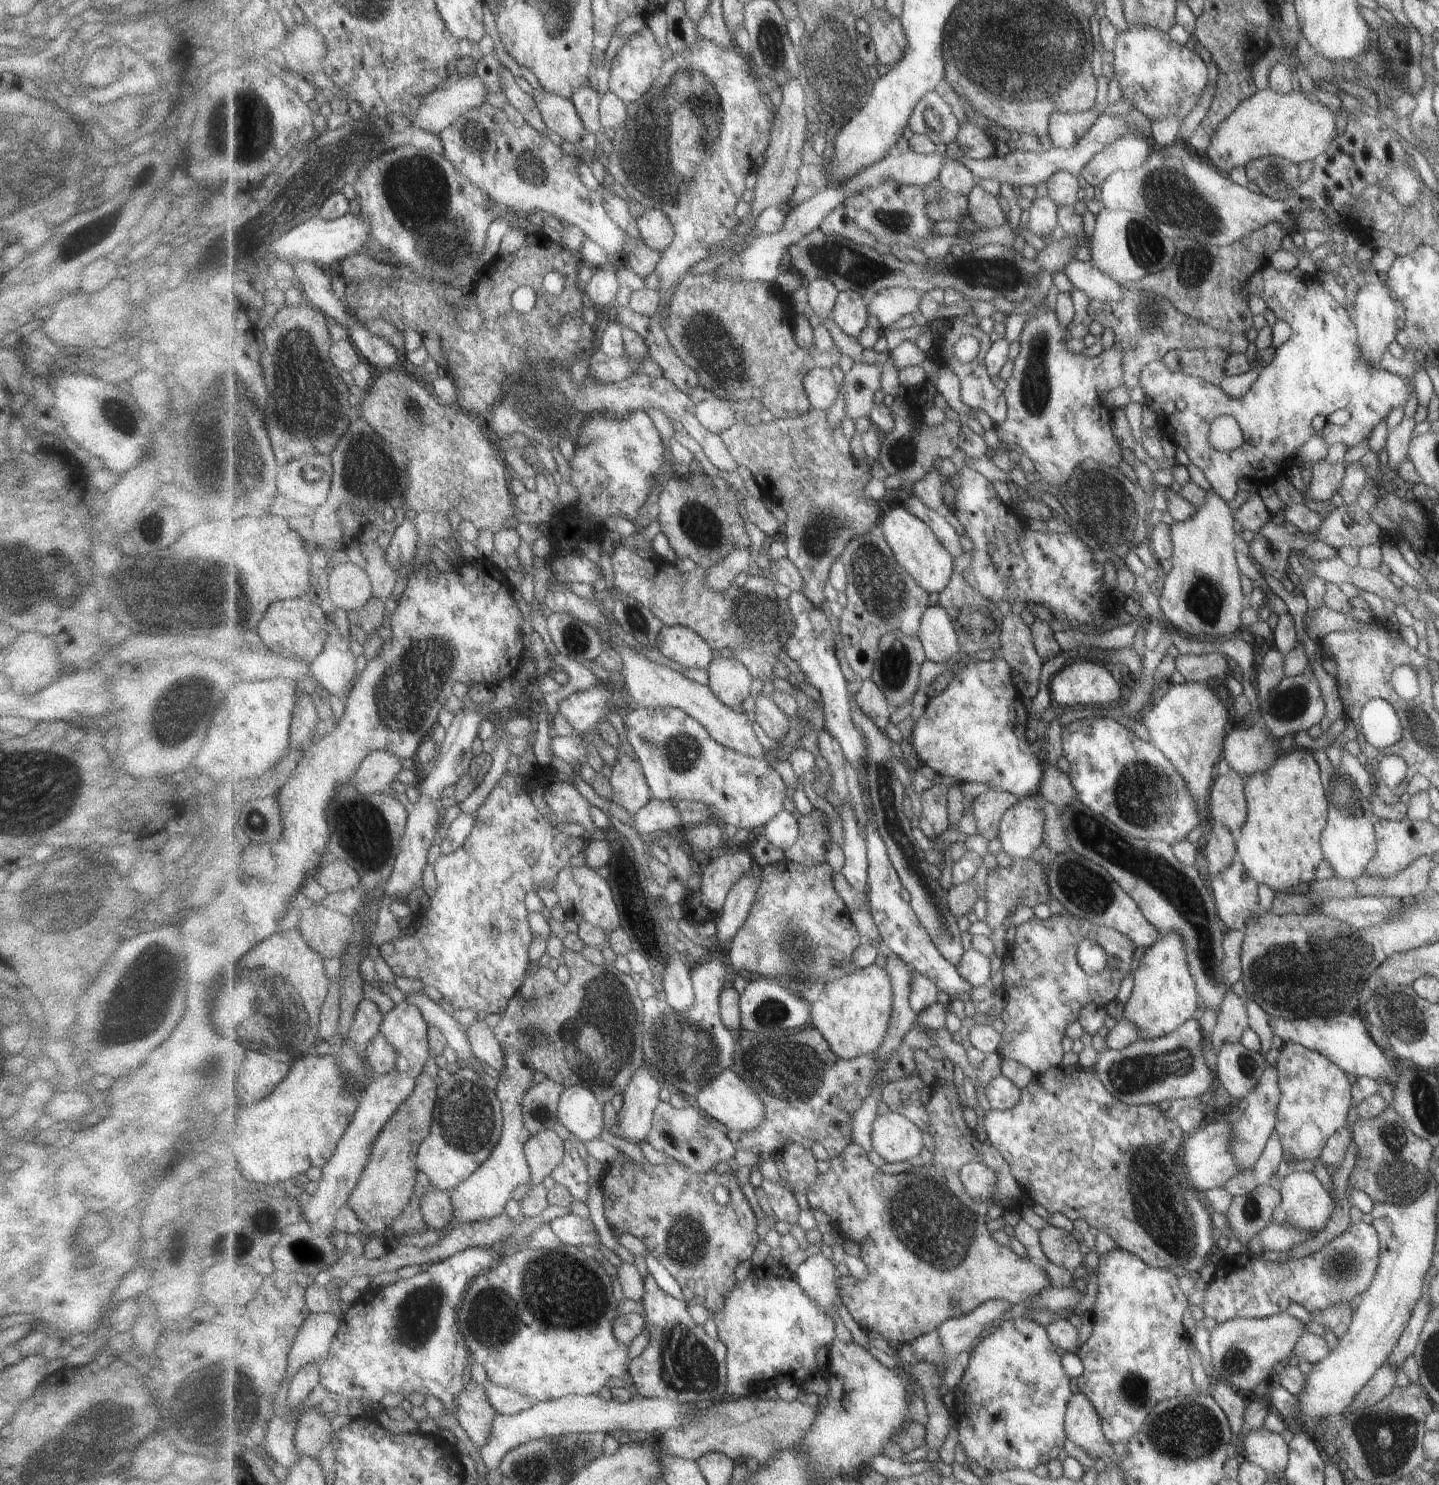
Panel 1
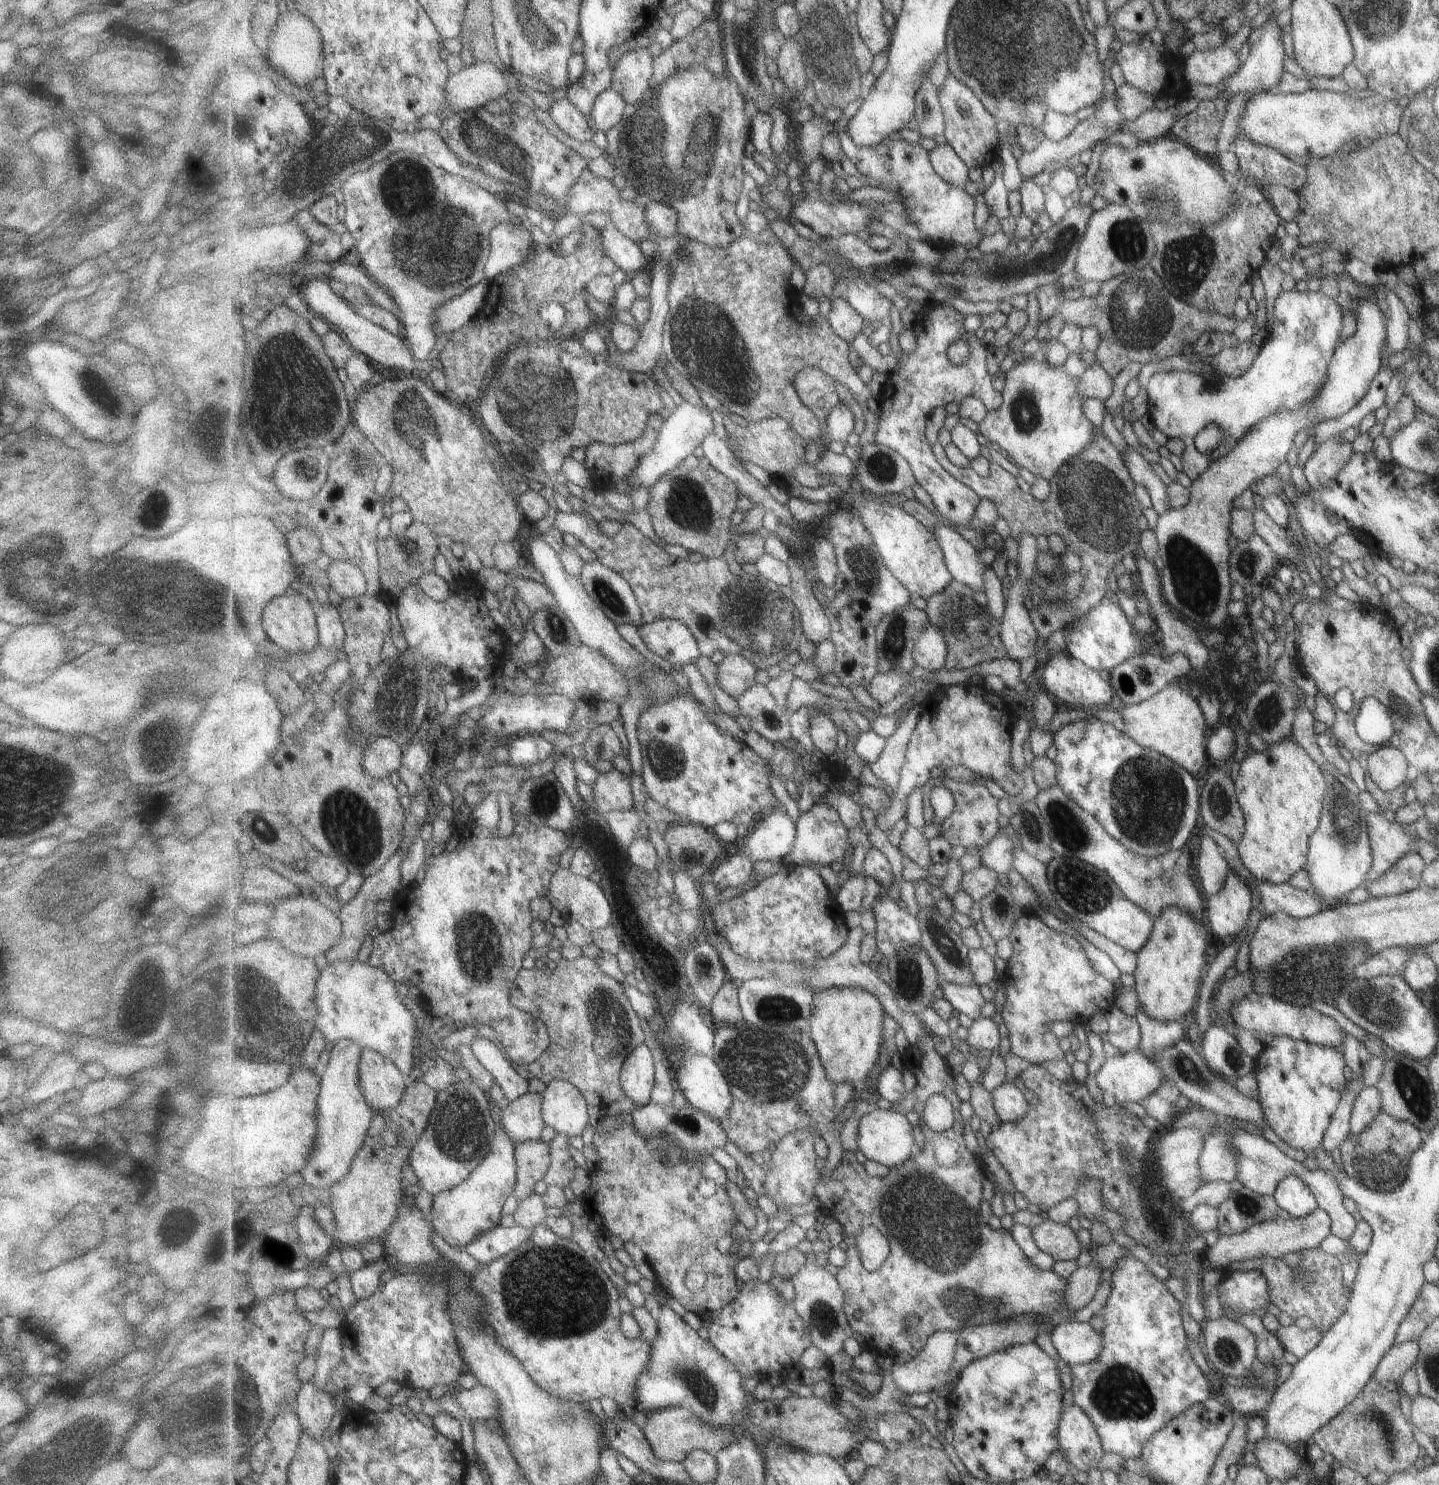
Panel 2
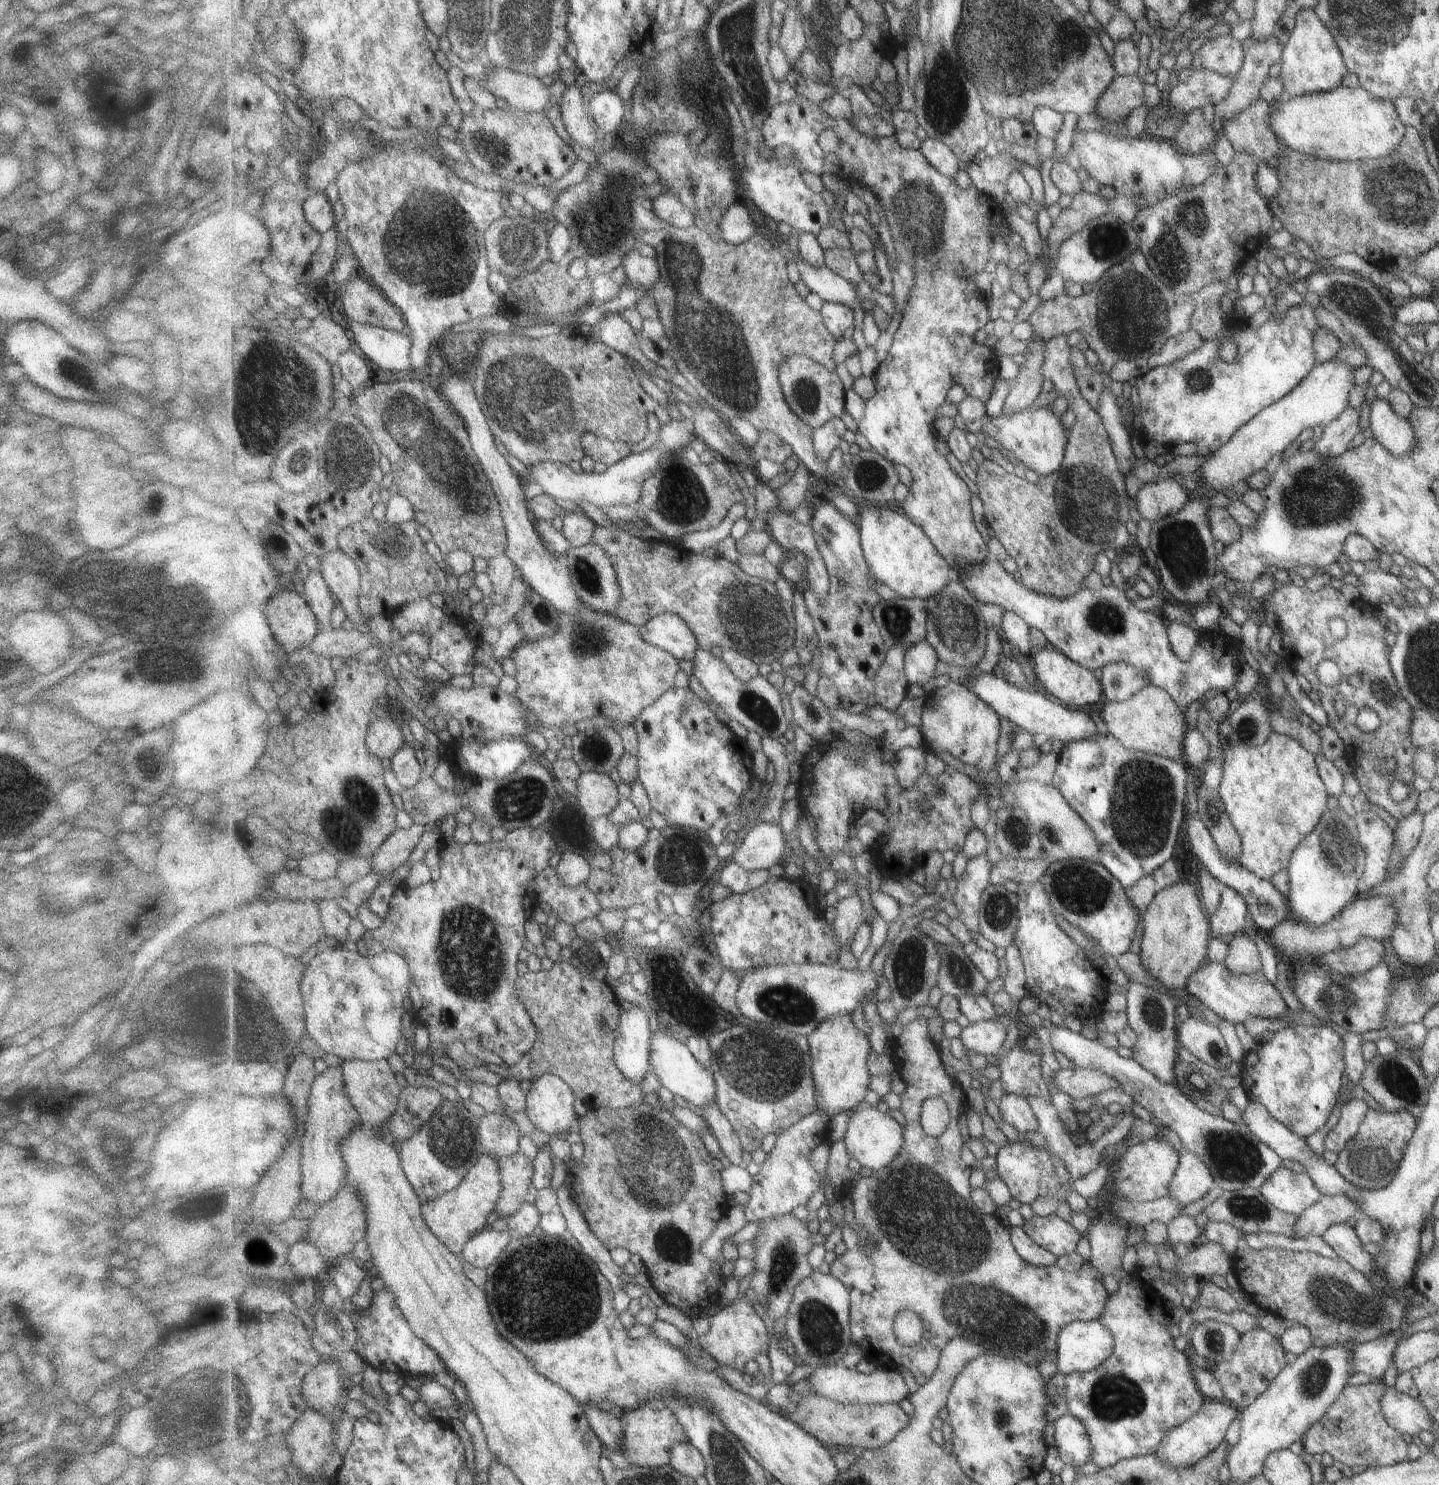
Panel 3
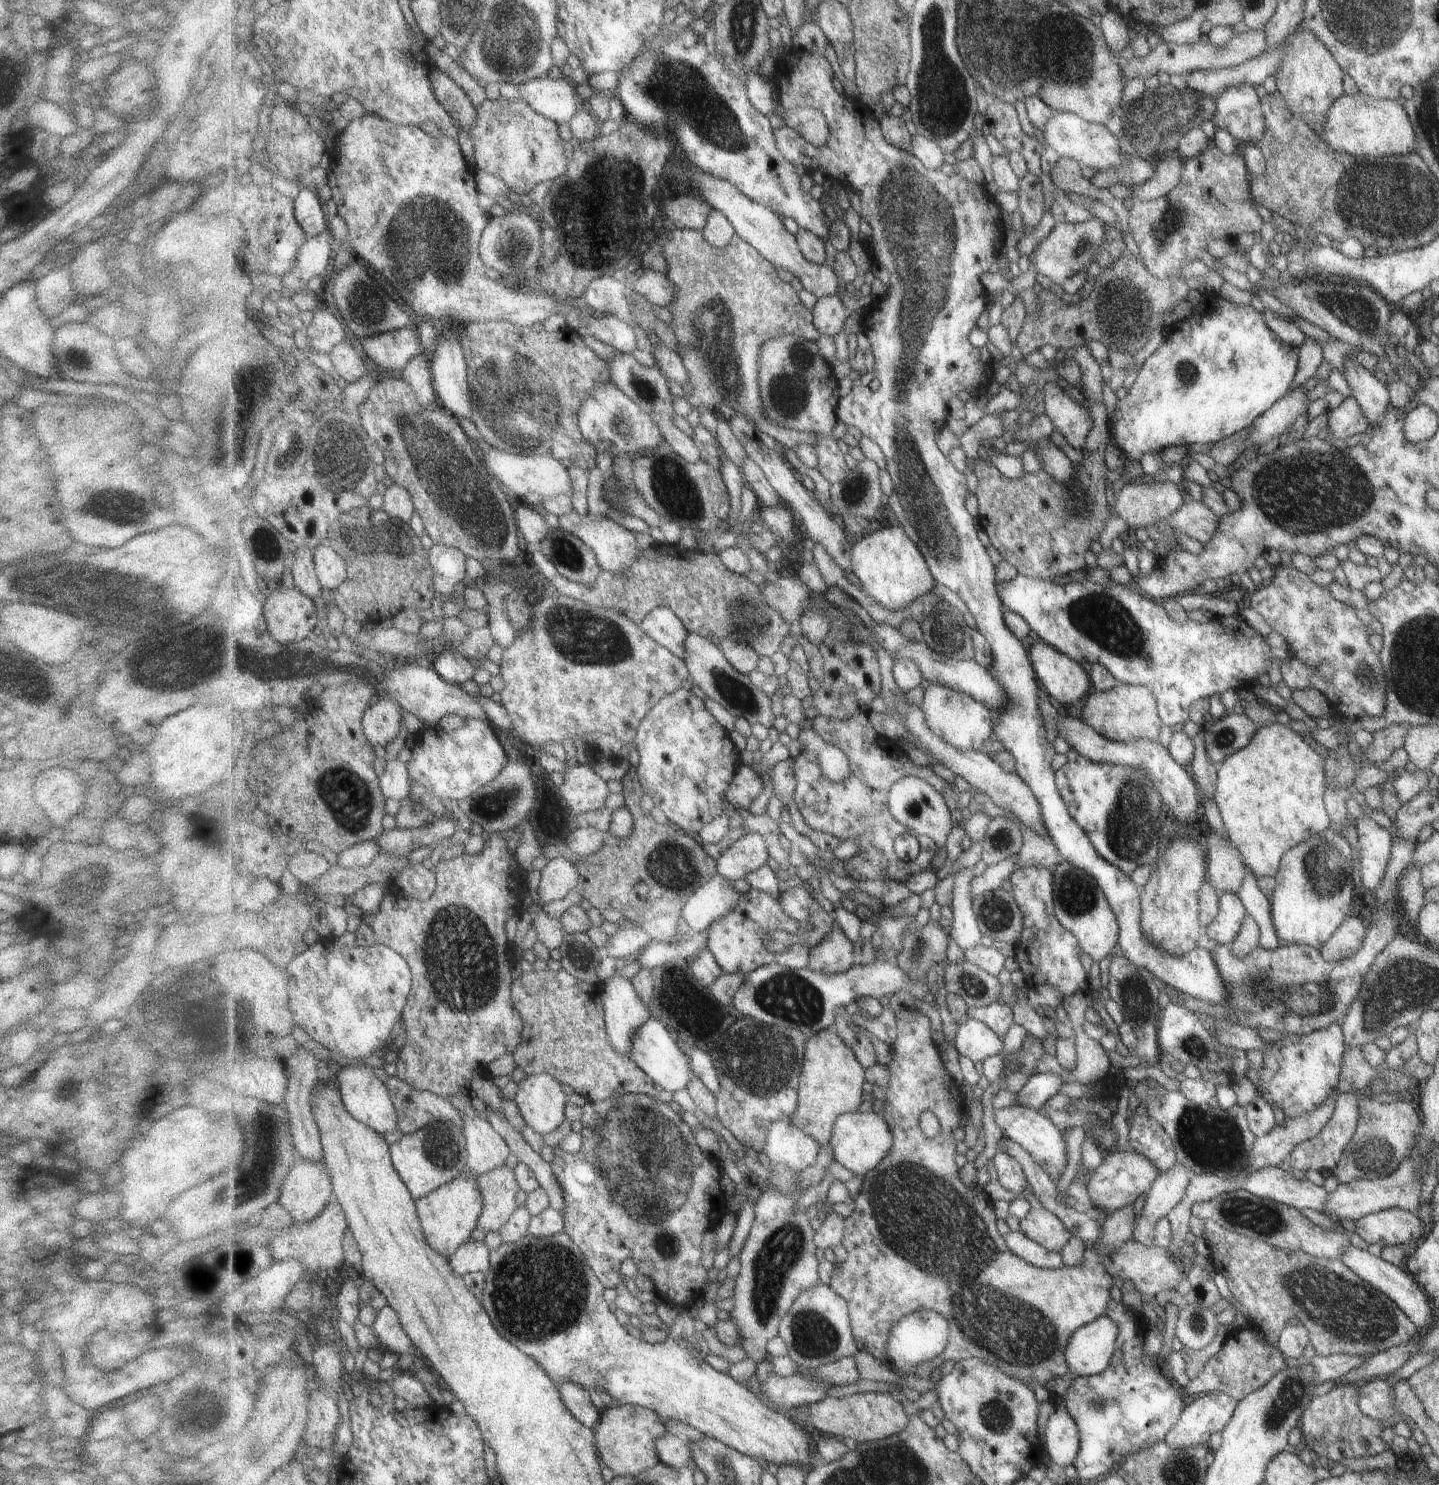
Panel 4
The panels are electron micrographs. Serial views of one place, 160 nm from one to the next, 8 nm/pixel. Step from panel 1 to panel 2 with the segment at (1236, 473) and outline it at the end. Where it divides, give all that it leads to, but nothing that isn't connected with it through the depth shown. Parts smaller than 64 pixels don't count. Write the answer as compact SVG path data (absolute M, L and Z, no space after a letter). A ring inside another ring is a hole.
M1282 291L1273 302L1271 331L1259 345L1251 365L1238 377L1230 377L1214 369L1206 373L1179 370L1157 371L1145 391L1147 394L1146 419L1167 439L1179 438L1185 449L1180 458L1183 474L1193 481L1213 460L1219 460L1235 440L1243 436L1257 420L1277 410L1299 408L1323 382L1327 362L1337 348L1341 323L1341 306L1319 291ZM1215 424L1223 440L1215 450L1204 457L1195 450L1193 438L1207 426Z

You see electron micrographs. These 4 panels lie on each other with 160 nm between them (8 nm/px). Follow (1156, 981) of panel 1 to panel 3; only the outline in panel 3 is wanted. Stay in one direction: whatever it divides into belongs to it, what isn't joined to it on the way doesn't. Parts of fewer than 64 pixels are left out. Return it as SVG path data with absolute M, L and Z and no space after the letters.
M1178 881L1156 891L1142 917L1142 936L1138 953L1141 966L1162 987L1185 990L1192 972L1206 959L1206 946L1210 933L1205 914L1193 888Z

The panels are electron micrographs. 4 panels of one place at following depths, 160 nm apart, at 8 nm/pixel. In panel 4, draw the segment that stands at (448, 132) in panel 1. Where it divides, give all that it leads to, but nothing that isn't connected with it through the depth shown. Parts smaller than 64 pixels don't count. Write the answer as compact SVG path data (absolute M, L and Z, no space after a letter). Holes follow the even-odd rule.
M486 99L477 105L477 116L471 130L477 169L501 177L519 196L531 192L545 180L559 178L570 162L570 149L559 136L559 124L535 112L525 101ZM642 269L635 279L634 290L651 305L668 307L678 297L677 285L665 274L657 270Z

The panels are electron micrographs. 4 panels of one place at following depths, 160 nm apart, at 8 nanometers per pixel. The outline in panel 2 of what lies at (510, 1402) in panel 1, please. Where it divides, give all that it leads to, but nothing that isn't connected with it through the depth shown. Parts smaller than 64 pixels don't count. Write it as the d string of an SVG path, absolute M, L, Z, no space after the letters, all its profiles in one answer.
M477 1385L470 1390L462 1389L460 1392L454 1392L456 1388L450 1388L450 1395L457 1398L457 1403L465 1412L465 1418L473 1422L475 1420L487 1421L496 1418L499 1414L499 1404L495 1400L495 1394L485 1388Z

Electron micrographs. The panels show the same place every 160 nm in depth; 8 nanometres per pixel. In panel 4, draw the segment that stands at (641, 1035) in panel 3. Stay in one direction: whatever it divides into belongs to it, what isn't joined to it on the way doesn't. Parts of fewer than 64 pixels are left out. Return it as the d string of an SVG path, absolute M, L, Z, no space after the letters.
M628 956L627 958L618 958L618 971L604 982L601 982L603 989L604 1008L606 1011L606 1029L610 1036L610 1042L614 1049L623 1056L630 1058L632 1053L632 1044L635 1035L639 1028L641 1028L652 1016L652 1010L648 1004L643 1002L642 997L635 992L634 984L631 980L623 978L621 968L626 964L631 963L635 957Z

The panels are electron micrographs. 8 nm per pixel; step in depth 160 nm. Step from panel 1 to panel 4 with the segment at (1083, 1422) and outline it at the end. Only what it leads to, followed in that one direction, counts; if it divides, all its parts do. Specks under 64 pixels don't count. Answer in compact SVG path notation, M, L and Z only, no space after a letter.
M1061 1402L1048 1418L1044 1448L1053 1463L1061 1466L1073 1465L1082 1447L1078 1424L1071 1416L1067 1405Z

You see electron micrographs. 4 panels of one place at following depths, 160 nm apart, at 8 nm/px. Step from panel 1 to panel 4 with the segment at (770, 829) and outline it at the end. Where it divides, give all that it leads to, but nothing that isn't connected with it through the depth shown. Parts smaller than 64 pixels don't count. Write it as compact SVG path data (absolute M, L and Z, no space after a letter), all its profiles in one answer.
M745 833L718 858L717 874L729 881L743 879L750 872L767 864L772 858L763 835Z

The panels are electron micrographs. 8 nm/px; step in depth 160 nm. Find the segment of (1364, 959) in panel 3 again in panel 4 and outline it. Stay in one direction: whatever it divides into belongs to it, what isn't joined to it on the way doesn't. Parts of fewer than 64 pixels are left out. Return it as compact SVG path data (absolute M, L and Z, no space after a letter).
M1345 916L1333 934L1320 944L1321 958L1327 962L1337 962L1351 956L1360 947L1365 929L1359 917Z

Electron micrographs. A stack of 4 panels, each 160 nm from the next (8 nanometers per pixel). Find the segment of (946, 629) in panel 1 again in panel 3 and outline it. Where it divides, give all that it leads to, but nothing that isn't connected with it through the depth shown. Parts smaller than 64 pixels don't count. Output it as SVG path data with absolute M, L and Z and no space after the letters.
M927 639L906 650L904 665L910 684L918 685L931 680L943 666L938 650Z

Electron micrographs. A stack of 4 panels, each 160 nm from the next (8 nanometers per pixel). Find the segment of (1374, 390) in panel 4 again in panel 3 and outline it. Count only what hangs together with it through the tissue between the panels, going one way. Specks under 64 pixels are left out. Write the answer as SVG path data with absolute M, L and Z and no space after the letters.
M1377 396L1369 406L1369 428L1380 446L1398 457L1411 452L1416 441L1408 419L1397 416L1386 399Z

